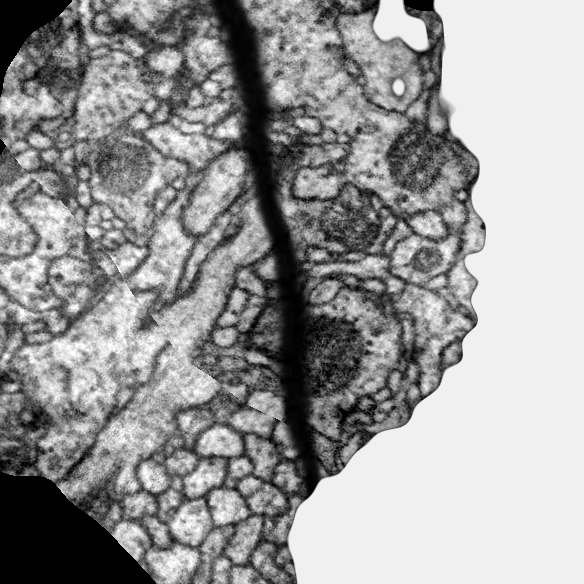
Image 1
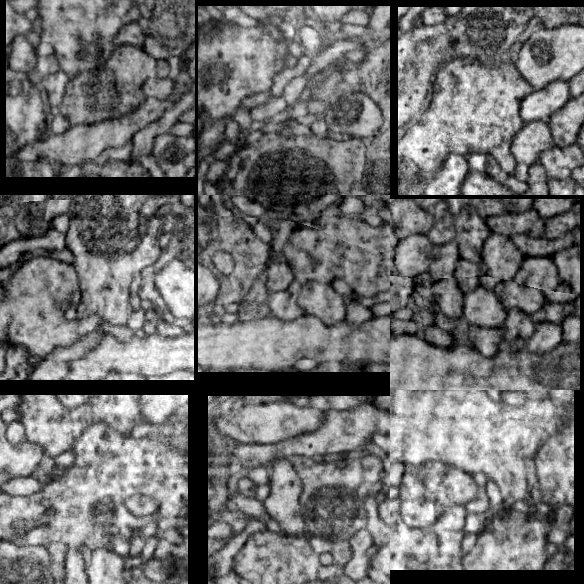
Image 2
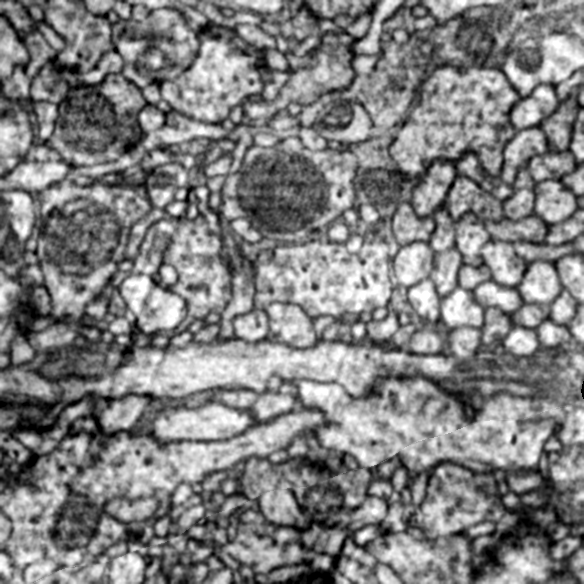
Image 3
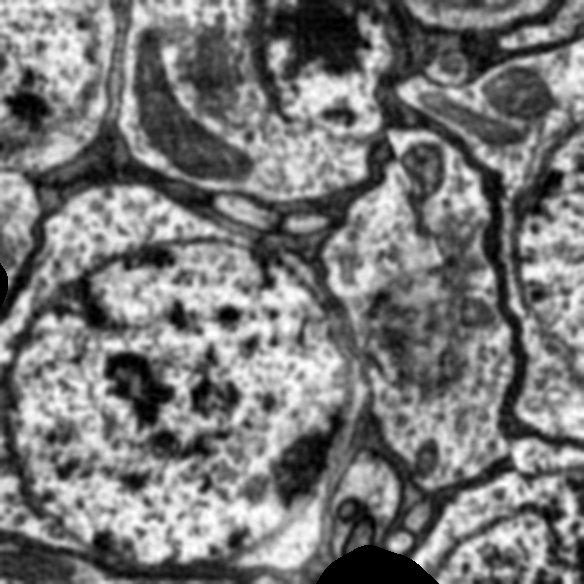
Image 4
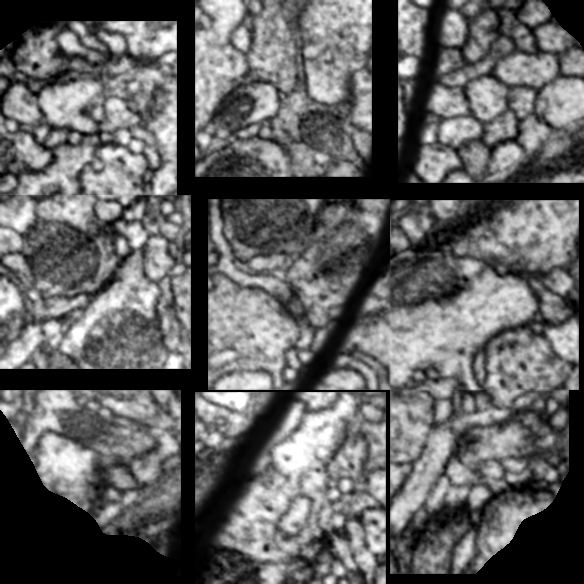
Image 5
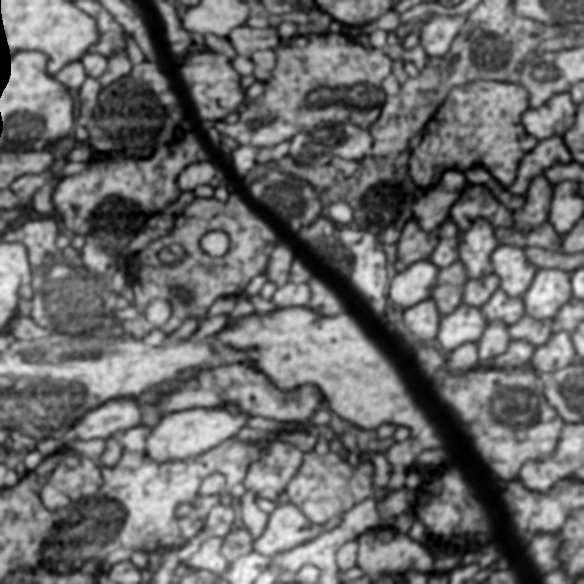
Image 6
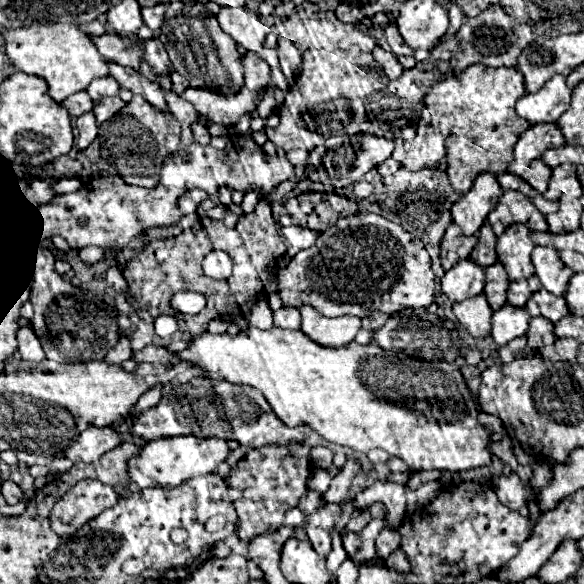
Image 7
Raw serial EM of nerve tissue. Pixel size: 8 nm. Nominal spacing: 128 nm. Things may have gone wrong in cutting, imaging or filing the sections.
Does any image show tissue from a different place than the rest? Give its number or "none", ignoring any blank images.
4

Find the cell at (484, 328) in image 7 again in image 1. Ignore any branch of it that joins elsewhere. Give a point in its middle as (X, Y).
(247, 420)

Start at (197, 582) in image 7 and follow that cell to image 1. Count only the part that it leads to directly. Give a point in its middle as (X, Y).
(111, 95)

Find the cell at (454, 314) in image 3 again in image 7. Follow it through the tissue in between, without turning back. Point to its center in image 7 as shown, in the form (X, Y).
(508, 322)

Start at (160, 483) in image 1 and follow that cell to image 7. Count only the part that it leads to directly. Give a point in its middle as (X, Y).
(565, 349)

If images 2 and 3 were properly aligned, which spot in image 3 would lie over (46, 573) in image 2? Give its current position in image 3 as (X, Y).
(22, 572)

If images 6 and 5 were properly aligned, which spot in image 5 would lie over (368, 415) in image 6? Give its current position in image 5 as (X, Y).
(392, 372)

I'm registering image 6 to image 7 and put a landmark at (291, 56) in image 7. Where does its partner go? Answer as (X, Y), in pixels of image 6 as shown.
(257, 55)

